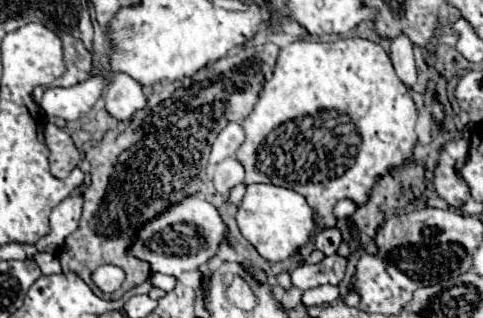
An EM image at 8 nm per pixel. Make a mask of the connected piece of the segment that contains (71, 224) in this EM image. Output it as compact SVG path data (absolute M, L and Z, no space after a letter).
M69 195L63 199L51 213L51 233L35 243L37 251L49 251L55 253L67 235L71 235L77 229L79 217L81 217L81 207L83 207L83 195Z

